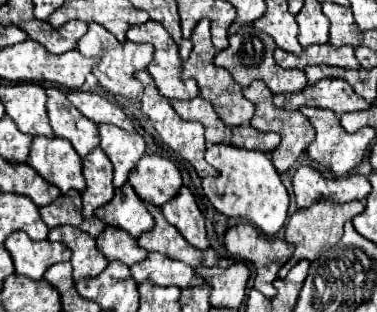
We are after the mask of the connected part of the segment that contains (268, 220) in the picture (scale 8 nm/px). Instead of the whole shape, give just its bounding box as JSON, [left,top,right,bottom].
[202,144,290,238]

